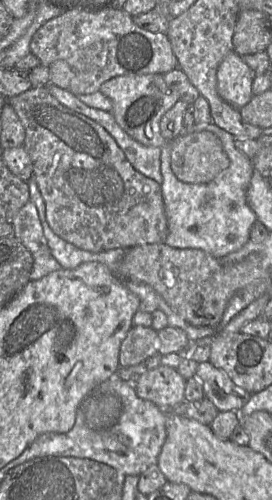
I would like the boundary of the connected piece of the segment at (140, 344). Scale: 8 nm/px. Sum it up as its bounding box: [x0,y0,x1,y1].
[119,326,158,367]

